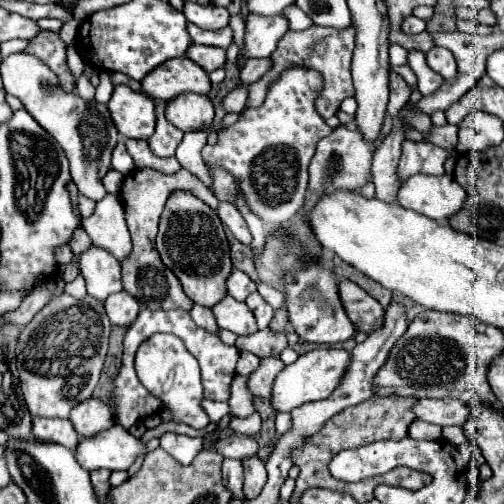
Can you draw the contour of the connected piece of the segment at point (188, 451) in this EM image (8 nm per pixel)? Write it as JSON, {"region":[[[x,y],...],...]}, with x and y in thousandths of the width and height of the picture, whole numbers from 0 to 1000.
{"region":[[[321,859],[317,863],[317,887],[341,903],[361,923],[377,923],[389,899],[397,899],[405,871],[401,867],[369,867],[353,859]]]}

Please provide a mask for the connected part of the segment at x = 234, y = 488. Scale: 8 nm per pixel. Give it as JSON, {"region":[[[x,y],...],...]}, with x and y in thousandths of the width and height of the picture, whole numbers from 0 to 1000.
{"region":[[[444,911],[444,923],[440,923],[440,954],[444,954],[444,966],[460,978],[460,990],[472,990],[472,994],[488,994],[484,990],[484,974],[480,974],[480,919],[472,911]]]}

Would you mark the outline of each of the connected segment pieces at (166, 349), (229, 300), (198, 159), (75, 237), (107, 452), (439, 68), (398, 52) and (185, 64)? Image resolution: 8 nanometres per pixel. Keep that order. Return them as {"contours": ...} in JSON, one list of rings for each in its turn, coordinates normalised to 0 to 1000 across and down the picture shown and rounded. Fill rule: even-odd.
{"contours":[[[[313,661],[286,677],[268,708],[268,732],[282,764],[321,792],[321,808],[337,812],[353,839],[389,853],[401,853],[417,839],[397,806],[403,794],[403,768],[393,716],[377,696],[369,696],[369,685],[357,669]]],[[[456,585],[444,589],[433,605],[425,605],[421,621],[433,637],[433,649],[452,653],[468,665],[496,665],[512,657],[504,621],[492,613],[492,605],[480,597],[468,597]]],[[[417,252],[413,258],[367,264],[349,296],[347,310],[359,331],[389,347],[421,381],[417,375],[421,353],[399,310],[399,298],[411,286],[411,270],[417,260],[433,264],[433,260],[440,260],[440,252]]],[[[155,450],[147,462],[143,462],[143,470],[139,470],[139,482],[135,482],[135,490],[143,494],[143,522],[151,518],[151,506],[159,506],[163,502],[163,494],[175,494],[175,486],[179,486],[179,470],[175,470],[175,462],[163,454],[163,450]]],[[[226,839],[218,851],[206,851],[183,867],[163,867],[151,887],[151,915],[175,935],[187,935],[187,931],[250,935],[282,899],[290,899],[290,883],[266,863],[258,863],[238,839]]],[[[857,93],[845,105],[845,125],[849,125],[849,133],[857,141],[873,145],[881,157],[901,157],[905,145],[909,145],[901,109],[889,97],[881,97],[881,93]]],[[[780,87],[772,93],[772,117],[776,131],[794,131],[808,127],[810,101],[794,89]]],[[[357,113],[349,121],[333,121],[333,129],[317,129],[310,145],[294,145],[282,161],[282,181],[298,192],[317,192],[325,200],[341,200],[361,185],[417,185],[413,145],[377,121],[373,113]]]]}

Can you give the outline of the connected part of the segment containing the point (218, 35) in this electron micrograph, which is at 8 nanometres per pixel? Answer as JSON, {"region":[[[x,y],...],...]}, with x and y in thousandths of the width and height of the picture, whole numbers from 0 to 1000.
{"region":[[[385,46],[369,50],[369,62],[381,77],[381,85],[397,85],[397,89],[425,89],[425,93],[444,93],[452,97],[460,85],[460,58],[444,54],[444,58],[429,58],[429,62],[409,62],[389,54]]]}

